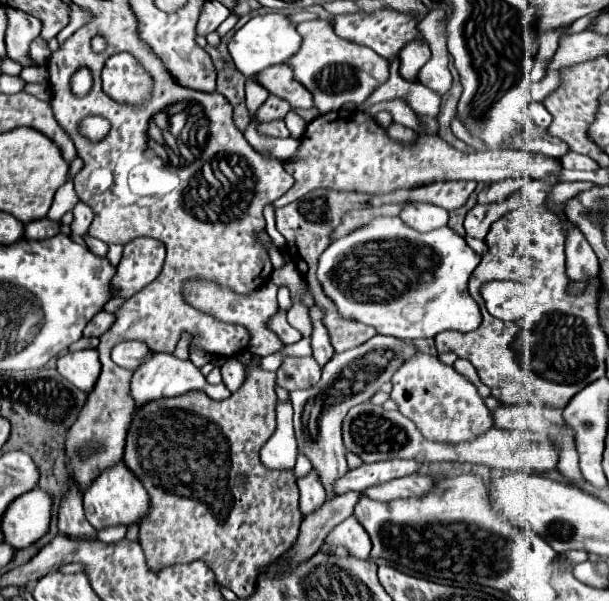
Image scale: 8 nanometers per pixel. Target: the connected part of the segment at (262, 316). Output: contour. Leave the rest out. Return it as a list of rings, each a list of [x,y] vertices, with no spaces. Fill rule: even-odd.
[[[193,277],[193,279],[183,283],[183,297],[189,305],[193,305],[195,309],[199,309],[207,315],[213,315],[219,321],[229,321],[229,323],[235,323],[235,325],[243,325],[251,335],[249,351],[253,355],[273,355],[273,353],[279,353],[285,347],[283,341],[277,337],[277,333],[273,333],[269,329],[271,317],[279,311],[277,285],[273,285],[271,281],[265,283],[261,289],[255,289],[247,295],[239,295],[239,293],[231,291],[229,287],[221,287],[213,281],[203,281],[203,279]]]

